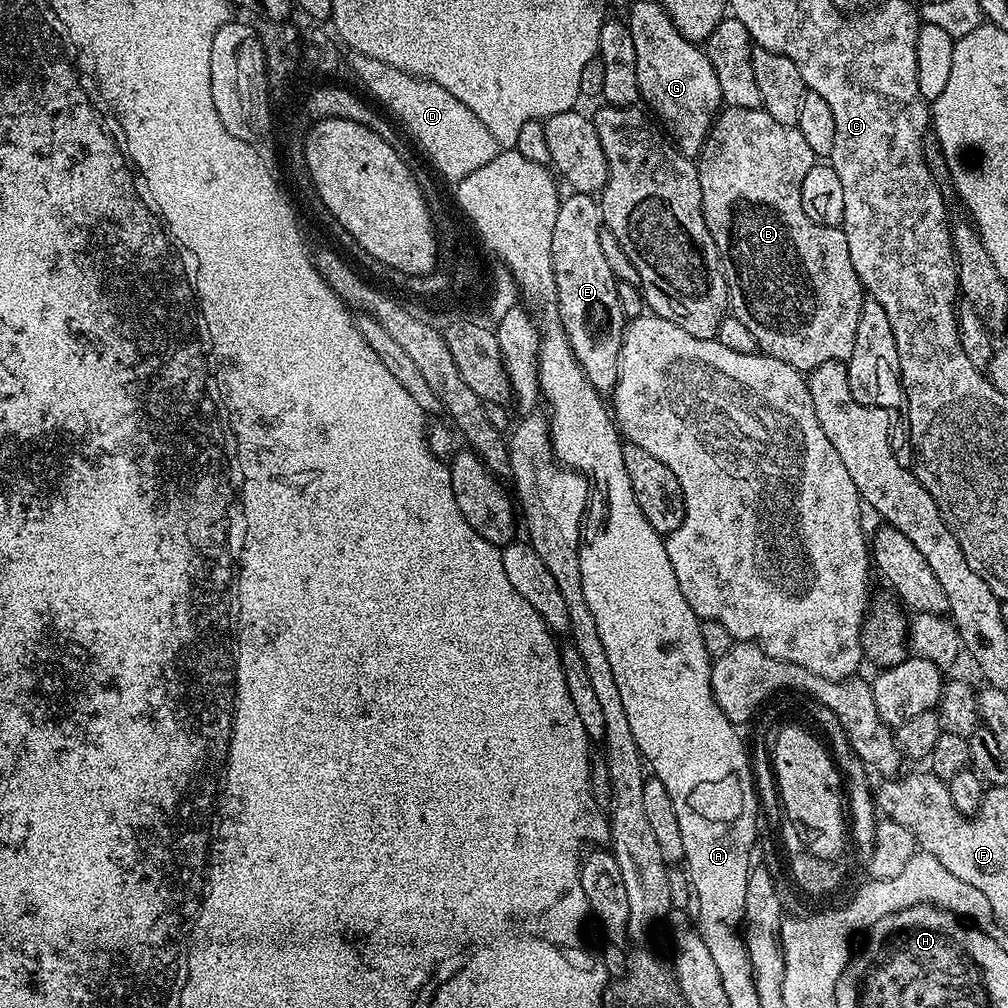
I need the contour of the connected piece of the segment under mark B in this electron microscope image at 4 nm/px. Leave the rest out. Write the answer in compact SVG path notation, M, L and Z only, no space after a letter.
M725 107L712 121L705 144L695 161L698 170L698 186L702 190L700 209L706 218L706 226L714 238L714 246L718 250L720 264L728 280L728 307L731 315L736 316L738 322L743 322L746 330L750 330L750 334L754 334L756 347L763 355L778 358L805 374L822 366L822 362L835 360L846 362L850 358L854 350L854 334L858 331L858 314L862 314L862 302L866 298L864 285L861 284L854 270L854 262L850 262L850 246L846 246L843 227L831 228L822 226L818 222L810 222L810 218L806 218L806 210L802 210L800 193L802 178L806 178L810 166L817 163L817 160L814 150L810 150L806 138L802 138L797 128L787 128L782 126L782 122L774 122L774 118L770 118L770 114L766 114L760 108Z

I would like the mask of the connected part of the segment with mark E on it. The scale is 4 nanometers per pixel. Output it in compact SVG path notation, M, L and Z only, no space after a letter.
M572 192L565 195L558 206L558 218L554 218L554 238L550 242L550 250L552 277L556 283L556 307L566 330L566 338L570 342L570 350L574 350L574 358L578 358L584 377L601 394L608 394L615 388L616 379L620 376L618 362L624 341L626 317L622 314L622 306L618 302L617 278L606 263L606 257L602 255L601 231L602 221L597 197L586 192Z

